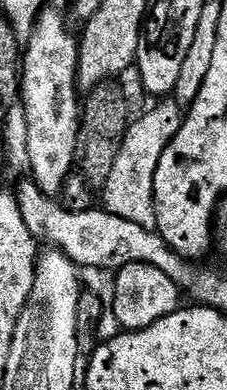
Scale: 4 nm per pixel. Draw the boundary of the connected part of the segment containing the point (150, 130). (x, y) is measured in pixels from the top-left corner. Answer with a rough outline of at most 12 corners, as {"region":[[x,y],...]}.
{"region":[[173,98],[130,123],[104,211],[158,229],[157,164],[181,129]]}

